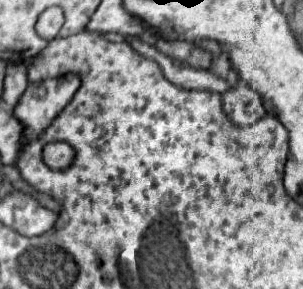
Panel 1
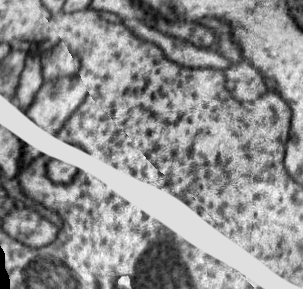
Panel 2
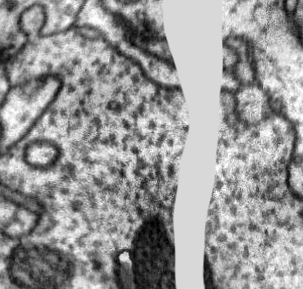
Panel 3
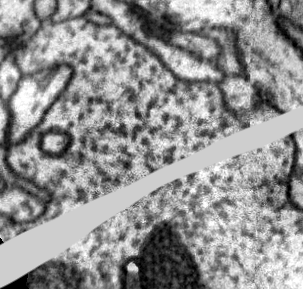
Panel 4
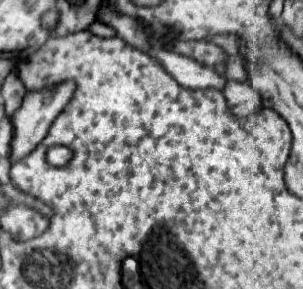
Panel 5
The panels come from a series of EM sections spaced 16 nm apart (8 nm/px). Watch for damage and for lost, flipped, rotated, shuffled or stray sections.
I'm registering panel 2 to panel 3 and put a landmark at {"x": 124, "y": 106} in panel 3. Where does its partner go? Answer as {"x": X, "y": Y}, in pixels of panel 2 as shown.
{"x": 143, "y": 88}

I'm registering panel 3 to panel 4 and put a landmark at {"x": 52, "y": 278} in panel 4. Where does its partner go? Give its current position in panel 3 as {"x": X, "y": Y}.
{"x": 36, "y": 261}

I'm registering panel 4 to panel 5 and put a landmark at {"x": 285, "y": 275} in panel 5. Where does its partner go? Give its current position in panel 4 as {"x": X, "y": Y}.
{"x": 287, "y": 282}

